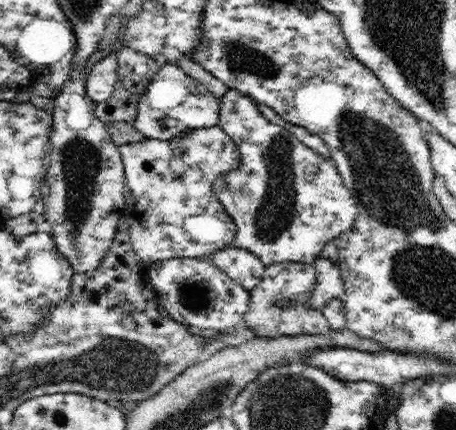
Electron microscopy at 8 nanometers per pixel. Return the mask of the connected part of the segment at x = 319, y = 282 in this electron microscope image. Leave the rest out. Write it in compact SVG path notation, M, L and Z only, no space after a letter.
M318 257L314 261L316 272L316 289L312 291L308 306L314 310L320 310L337 298L345 298L345 284L341 276L340 268L333 261L324 257Z

